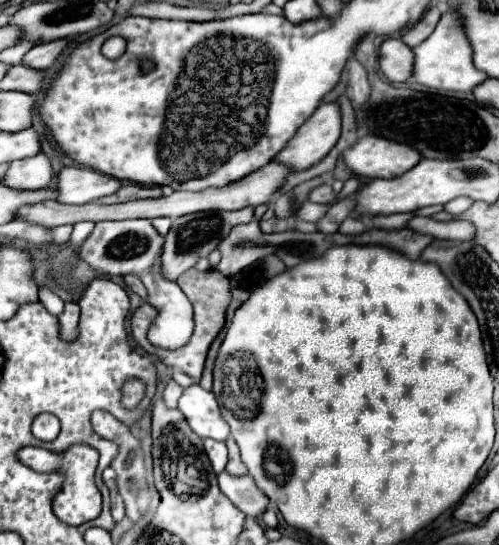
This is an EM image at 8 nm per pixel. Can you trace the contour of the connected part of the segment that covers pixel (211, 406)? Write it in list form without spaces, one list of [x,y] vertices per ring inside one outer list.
[[[192,385],[184,389],[180,397],[178,409],[184,413],[186,421],[202,439],[218,439],[226,441],[230,437],[230,427],[222,419],[220,407],[212,391],[204,391],[200,385]]]

